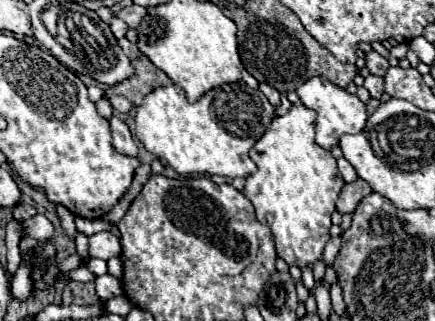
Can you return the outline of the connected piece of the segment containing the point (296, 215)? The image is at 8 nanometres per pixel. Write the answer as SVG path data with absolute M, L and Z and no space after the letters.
M294 105L286 115L276 117L262 139L258 139L250 151L250 159L258 165L258 171L246 177L246 187L242 191L252 201L258 221L270 227L270 233L276 241L278 257L282 257L288 265L296 265L300 269L312 267L322 257L324 245L330 241L330 213L336 209L334 205L338 193L344 187L344 179L338 173L336 159L330 151L322 149L314 141L314 121L316 113L304 105Z

